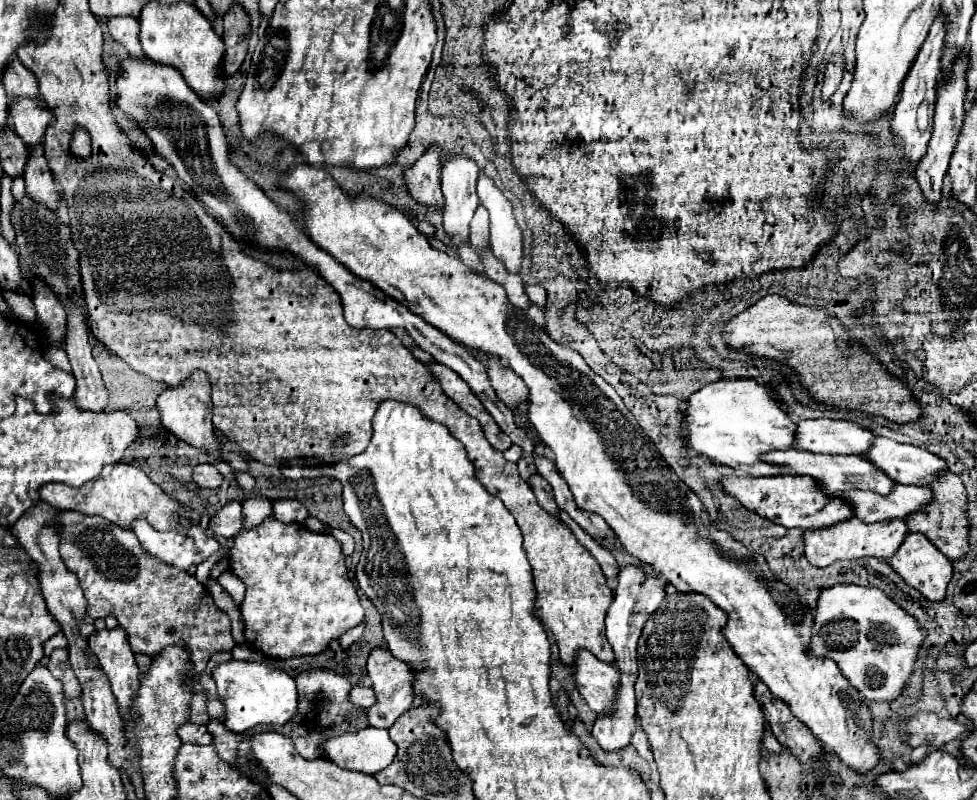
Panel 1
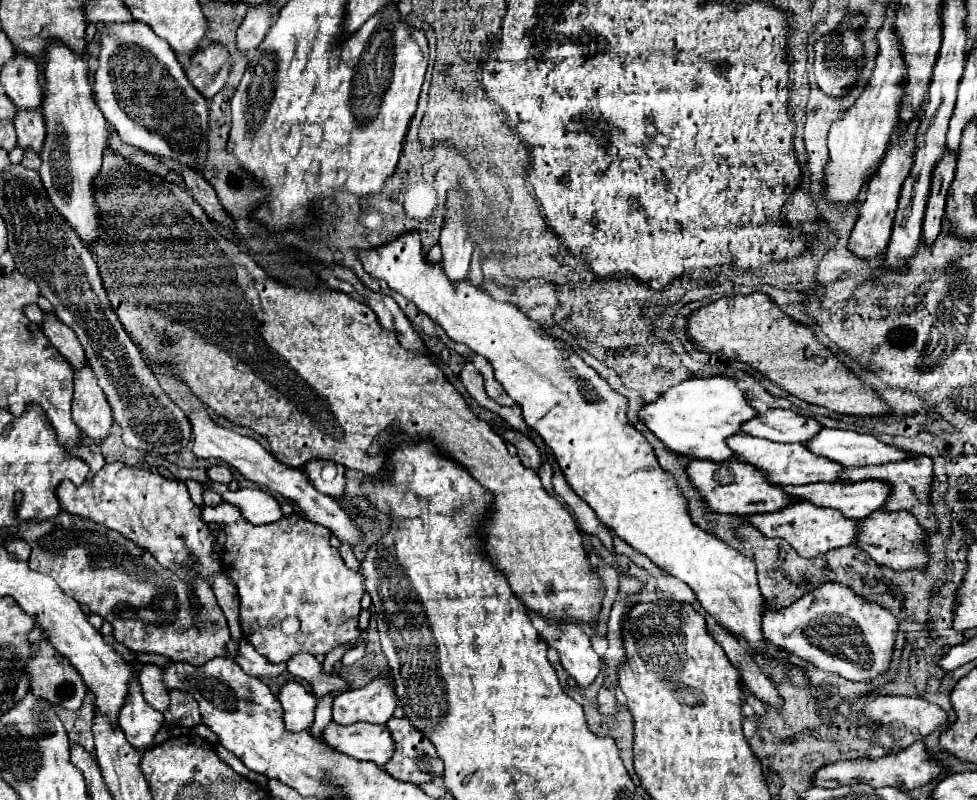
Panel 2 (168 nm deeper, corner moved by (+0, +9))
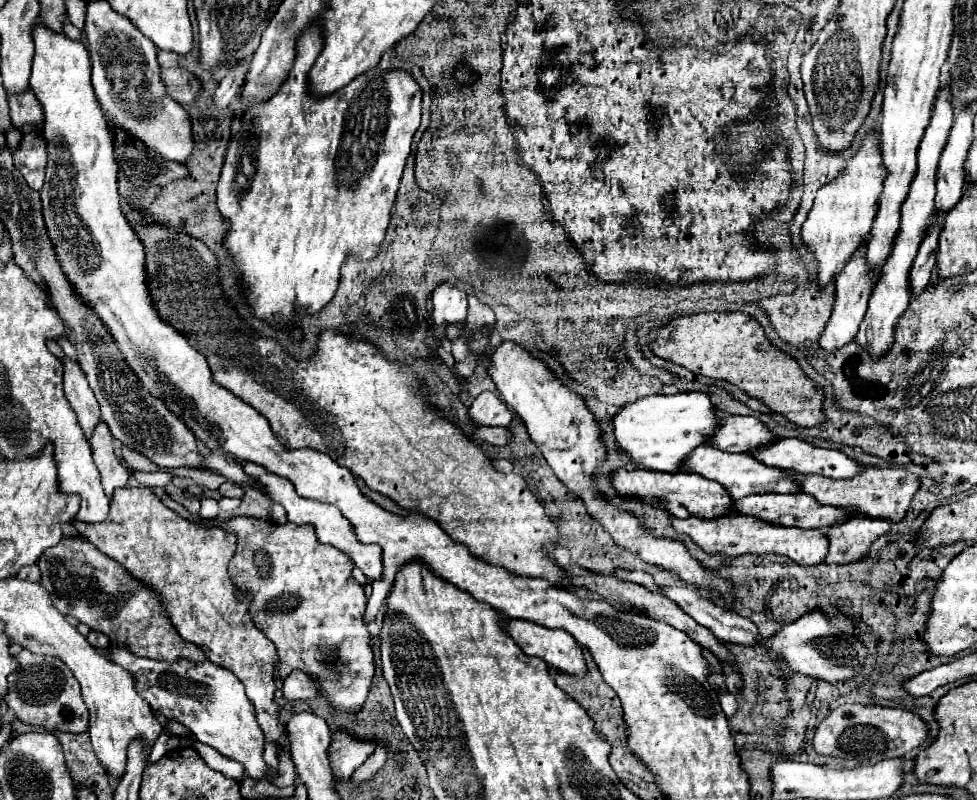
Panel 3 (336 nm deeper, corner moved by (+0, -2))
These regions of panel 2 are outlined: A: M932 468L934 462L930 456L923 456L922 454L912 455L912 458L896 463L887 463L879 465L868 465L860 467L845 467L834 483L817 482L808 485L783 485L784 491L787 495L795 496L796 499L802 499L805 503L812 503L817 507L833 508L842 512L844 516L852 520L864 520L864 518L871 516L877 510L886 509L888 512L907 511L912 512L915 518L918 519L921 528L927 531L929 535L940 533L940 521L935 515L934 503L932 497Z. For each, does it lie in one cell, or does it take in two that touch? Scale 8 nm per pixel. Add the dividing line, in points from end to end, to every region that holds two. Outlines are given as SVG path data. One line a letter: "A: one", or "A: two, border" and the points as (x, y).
A: two, border (838, 480), (854, 482), (861, 479), (883, 479), (891, 487), (884, 504), (885, 508)

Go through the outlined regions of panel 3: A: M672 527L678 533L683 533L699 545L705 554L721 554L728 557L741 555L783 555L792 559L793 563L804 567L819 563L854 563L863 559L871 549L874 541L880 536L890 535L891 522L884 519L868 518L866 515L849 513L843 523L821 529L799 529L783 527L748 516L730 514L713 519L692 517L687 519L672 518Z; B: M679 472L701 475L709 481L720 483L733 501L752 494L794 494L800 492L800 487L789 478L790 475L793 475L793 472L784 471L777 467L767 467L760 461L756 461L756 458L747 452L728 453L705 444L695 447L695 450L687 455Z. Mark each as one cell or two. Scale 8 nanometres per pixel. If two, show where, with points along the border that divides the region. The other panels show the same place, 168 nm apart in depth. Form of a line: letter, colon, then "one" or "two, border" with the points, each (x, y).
A: two, border (824, 531), (828, 547), (823, 557), (823, 562)
B: one

